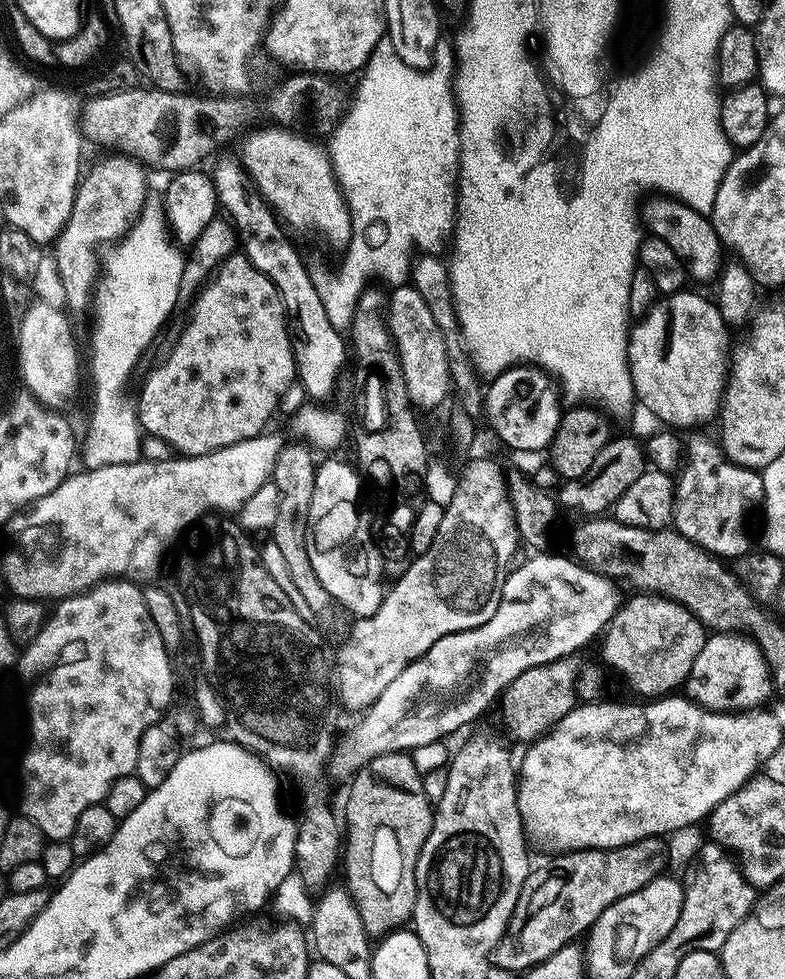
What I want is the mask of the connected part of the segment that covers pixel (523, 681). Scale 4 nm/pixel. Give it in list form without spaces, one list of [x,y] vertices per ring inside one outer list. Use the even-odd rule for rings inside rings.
[[[575,655],[564,656],[560,660],[534,666],[518,675],[510,682],[499,699],[500,712],[504,715],[504,724],[516,740],[531,742],[539,739],[549,728],[558,723],[572,708],[577,707],[576,679],[582,664]]]

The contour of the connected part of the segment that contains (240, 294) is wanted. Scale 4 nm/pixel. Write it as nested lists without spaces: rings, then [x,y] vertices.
[[[227,256],[192,307],[192,321],[181,330],[172,353],[145,378],[140,388],[139,427],[149,436],[162,438],[181,457],[210,454],[263,433],[280,399],[297,379],[290,321],[280,292],[248,256]]]

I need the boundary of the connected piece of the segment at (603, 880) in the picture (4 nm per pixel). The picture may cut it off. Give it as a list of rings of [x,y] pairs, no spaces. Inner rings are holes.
[[[648,836],[645,840],[624,844],[620,848],[581,848],[561,855],[557,859],[560,861],[556,864],[556,873],[544,880],[545,896],[533,902],[532,913],[524,920],[529,942],[538,943],[544,936],[544,928],[571,916],[576,916],[573,930],[587,933],[606,906],[626,898],[626,894],[642,890],[642,886],[662,875],[668,864],[668,848],[664,843],[663,839]]]

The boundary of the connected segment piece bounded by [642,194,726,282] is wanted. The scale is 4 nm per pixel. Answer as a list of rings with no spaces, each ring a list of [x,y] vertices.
[[[660,194],[655,198],[657,200],[648,201],[647,199],[643,203],[643,227],[650,230],[651,235],[661,236],[675,250],[678,258],[682,258],[684,269],[693,281],[715,281],[721,274],[726,252],[714,230],[711,219],[705,213],[694,210],[683,204],[682,201],[672,199],[671,196]]]

